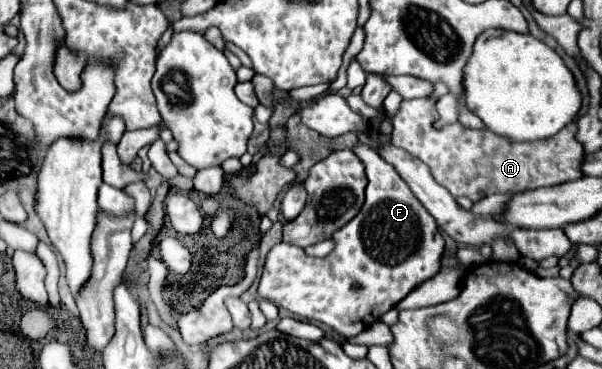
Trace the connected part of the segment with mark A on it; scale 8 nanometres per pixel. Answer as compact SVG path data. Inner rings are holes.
M403 100L393 118L391 144L425 162L431 176L455 198L467 196L477 202L487 194L509 194L541 186L557 186L583 176L579 172L579 162L585 150L577 140L575 122L565 126L561 134L541 142L509 142L489 130L463 128L459 122L437 128L435 122L437 112L433 100ZM465 150L469 150L469 154L465 154ZM465 158L469 158L469 162L465 162Z

